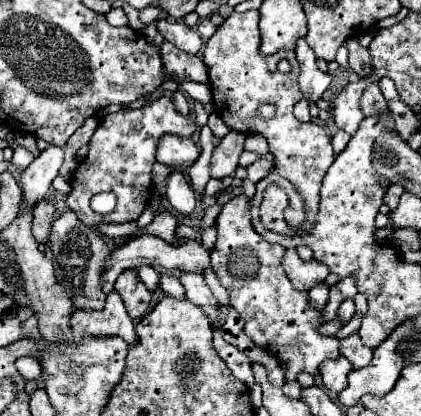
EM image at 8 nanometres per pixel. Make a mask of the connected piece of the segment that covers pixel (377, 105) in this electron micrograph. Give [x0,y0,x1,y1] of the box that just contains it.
[360,83,388,115]

